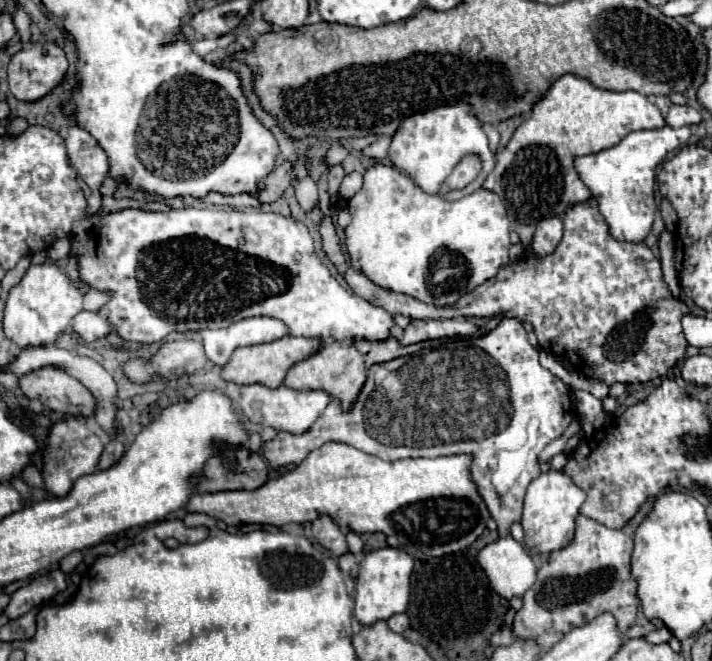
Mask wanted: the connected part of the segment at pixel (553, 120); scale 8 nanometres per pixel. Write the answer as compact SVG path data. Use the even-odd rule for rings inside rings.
M566 74L552 84L546 96L534 106L530 120L520 124L508 146L498 152L498 168L492 170L482 188L492 190L502 198L512 228L518 232L520 242L528 246L534 228L542 218L564 214L568 206L590 198L590 190L574 170L576 156L612 148L634 130L664 126L664 116L648 96L632 90L602 90L588 78Z

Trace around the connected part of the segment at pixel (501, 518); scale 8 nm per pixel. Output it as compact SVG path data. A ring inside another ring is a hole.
M504 318L490 334L486 336L480 336L476 340L472 338L450 338L450 340L430 340L430 342L424 342L422 350L416 352L416 354L410 354L410 356L402 356L402 358L396 358L396 360L390 360L390 362L384 362L384 364L376 364L374 368L368 370L368 380L364 384L364 388L360 390L360 396L356 398L356 402L344 410L342 404L338 400L332 400L328 404L328 408L324 410L324 414L316 420L316 424L304 432L304 434L290 434L290 432L278 432L276 438L268 440L264 444L264 456L266 460L270 462L270 466L274 468L280 468L280 466L288 466L288 464L300 464L308 452L312 452L314 448L320 448L322 444L326 442L344 442L348 446L354 446L356 450L362 450L366 454L374 454L382 460L400 460L400 458L420 458L420 456L426 456L426 458L436 458L436 456L452 456L452 454L472 454L474 456L474 462L472 462L472 478L478 486L478 492L482 494L492 518L496 520L498 524L498 534L500 536L510 536L510 526L514 522L520 522L522 518L522 506L524 506L524 492L528 488L528 484L534 480L534 476L540 474L540 452L544 450L546 444L550 444L552 440L560 438L564 434L564 430L570 426L570 422L574 420L574 414L572 414L572 400L570 400L570 388L560 380L556 378L552 372L548 372L546 368L540 366L538 362L538 354L540 350L534 348L528 338L526 338L526 330L522 328L520 320L516 318ZM520 448L520 460L516 464L516 450Z

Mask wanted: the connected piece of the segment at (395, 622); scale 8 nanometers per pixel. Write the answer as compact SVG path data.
M394 614L390 620L388 620L388 626L390 626L390 630L392 632L398 632L398 634L402 634L406 628L408 628L408 616L406 614Z

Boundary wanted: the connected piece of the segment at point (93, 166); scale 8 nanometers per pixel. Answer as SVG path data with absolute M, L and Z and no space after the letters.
M70 130L66 136L66 148L68 148L68 160L70 166L78 172L78 176L92 188L92 196L88 198L88 208L86 208L86 216L94 216L100 210L100 184L102 180L108 176L108 158L104 154L104 150L98 146L98 142L86 132L86 130Z

